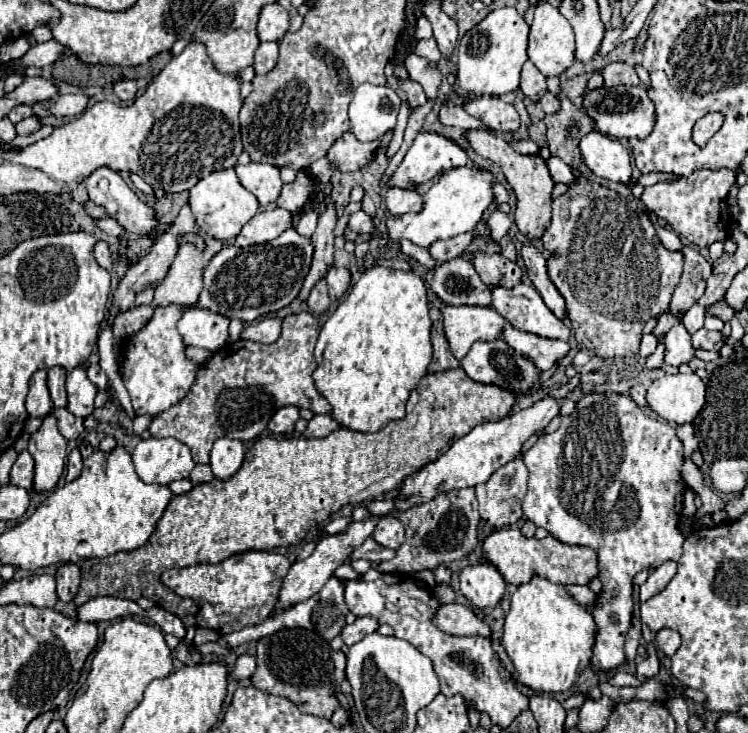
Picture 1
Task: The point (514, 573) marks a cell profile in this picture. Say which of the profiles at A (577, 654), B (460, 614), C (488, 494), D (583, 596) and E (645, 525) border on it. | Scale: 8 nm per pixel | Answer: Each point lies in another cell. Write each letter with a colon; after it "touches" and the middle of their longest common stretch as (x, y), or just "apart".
A: touches (542, 578)
B: apart
C: touches (506, 527)
D: touches (575, 583)
E: touches (579, 545)

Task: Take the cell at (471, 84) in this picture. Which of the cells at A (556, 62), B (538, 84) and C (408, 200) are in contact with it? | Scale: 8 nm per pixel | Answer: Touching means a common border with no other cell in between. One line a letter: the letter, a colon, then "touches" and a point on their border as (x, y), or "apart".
A: touches (527, 42)
B: touches (520, 73)
C: apart

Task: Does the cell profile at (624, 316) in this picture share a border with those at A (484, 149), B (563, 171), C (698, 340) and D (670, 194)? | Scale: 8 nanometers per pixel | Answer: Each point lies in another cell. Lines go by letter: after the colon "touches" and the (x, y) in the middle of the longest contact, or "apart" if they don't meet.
A: touches (550, 219)
B: touches (575, 180)
C: apart
D: touches (643, 204)

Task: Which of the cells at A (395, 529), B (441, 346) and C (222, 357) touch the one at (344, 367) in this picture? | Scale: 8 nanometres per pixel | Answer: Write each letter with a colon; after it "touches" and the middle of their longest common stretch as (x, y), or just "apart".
A: apart
B: touches (430, 337)
C: touches (314, 371)

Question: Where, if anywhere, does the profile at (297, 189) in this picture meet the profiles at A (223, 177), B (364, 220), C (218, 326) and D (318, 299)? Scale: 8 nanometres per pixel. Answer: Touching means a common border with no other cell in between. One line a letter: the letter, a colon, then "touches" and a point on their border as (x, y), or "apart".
A: apart
B: apart
C: apart
D: apart

